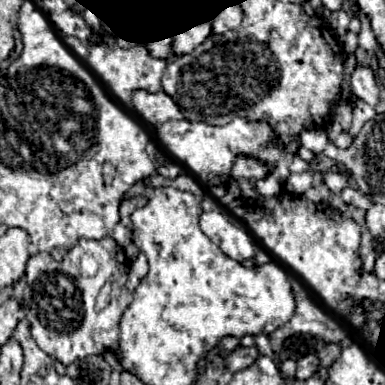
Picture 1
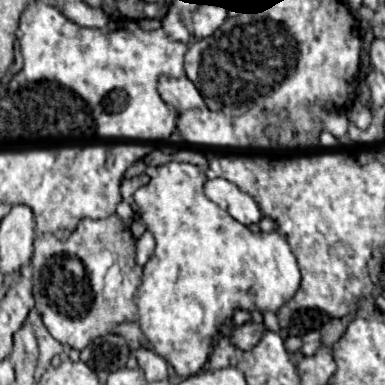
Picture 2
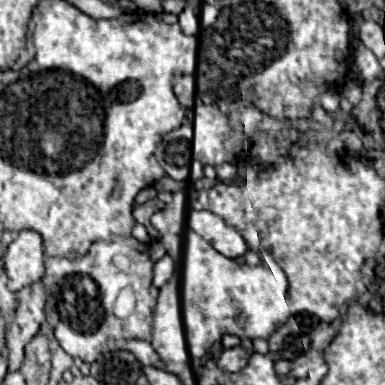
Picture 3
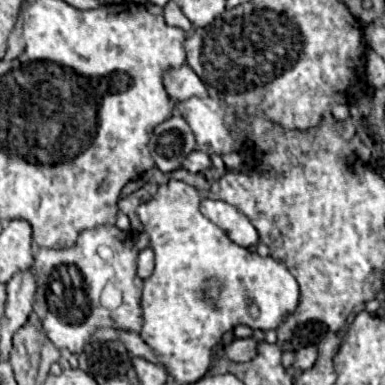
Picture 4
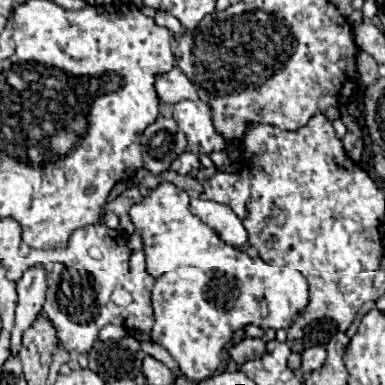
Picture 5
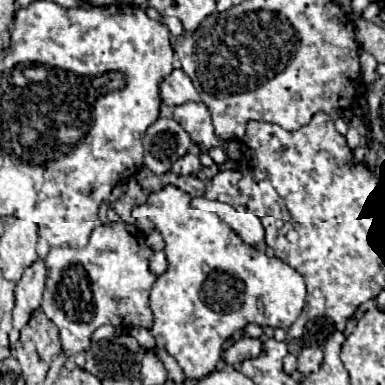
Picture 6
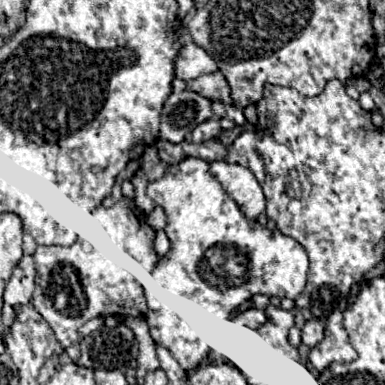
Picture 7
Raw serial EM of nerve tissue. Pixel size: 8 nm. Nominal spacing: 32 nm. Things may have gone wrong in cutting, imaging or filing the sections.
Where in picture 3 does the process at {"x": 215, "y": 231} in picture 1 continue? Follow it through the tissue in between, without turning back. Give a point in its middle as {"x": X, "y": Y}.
{"x": 213, "y": 231}

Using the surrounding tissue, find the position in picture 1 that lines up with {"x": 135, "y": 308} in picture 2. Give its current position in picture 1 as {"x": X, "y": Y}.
{"x": 121, "y": 331}

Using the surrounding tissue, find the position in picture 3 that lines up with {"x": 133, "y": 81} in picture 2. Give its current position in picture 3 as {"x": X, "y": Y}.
{"x": 147, "y": 73}

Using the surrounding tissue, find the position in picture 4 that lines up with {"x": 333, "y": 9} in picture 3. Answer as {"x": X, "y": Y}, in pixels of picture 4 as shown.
{"x": 345, "y": 18}

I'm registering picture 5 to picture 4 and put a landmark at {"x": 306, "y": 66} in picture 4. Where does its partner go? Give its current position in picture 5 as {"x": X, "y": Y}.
{"x": 296, "y": 67}

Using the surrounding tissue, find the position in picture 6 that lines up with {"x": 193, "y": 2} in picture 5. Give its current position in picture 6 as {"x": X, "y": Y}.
{"x": 195, "y": 2}

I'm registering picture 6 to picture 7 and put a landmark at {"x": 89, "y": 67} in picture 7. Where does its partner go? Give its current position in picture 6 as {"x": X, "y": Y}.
{"x": 76, "y": 92}

